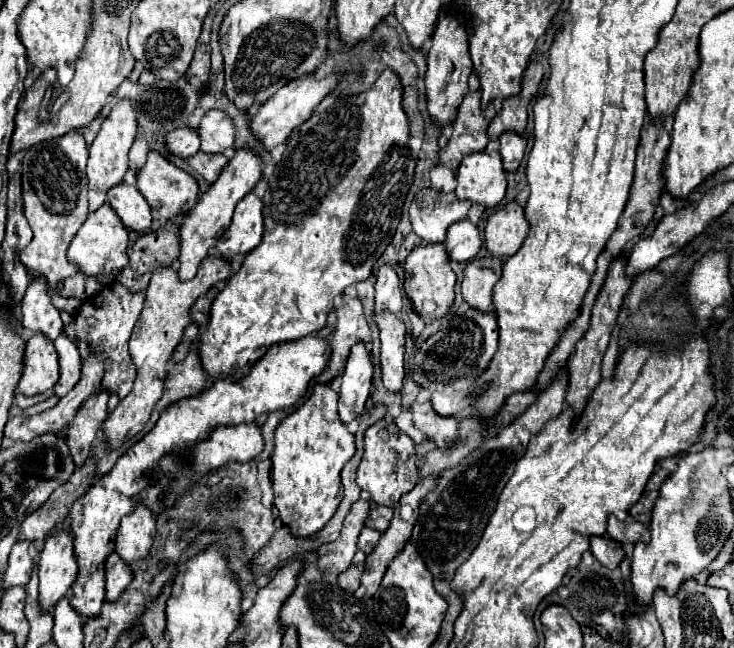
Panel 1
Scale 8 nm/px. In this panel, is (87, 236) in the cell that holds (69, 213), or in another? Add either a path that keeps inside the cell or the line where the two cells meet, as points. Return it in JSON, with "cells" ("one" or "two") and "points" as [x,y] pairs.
{"cells":"two","points":[[79,273],[77,266],[69,262],[67,250],[90,213]]}

